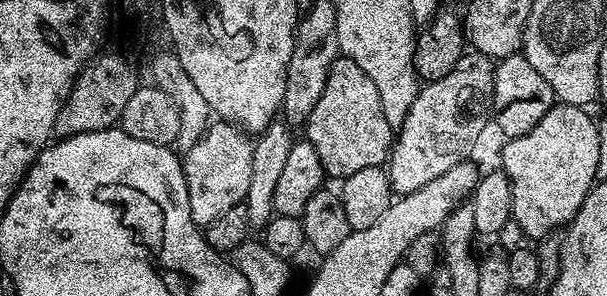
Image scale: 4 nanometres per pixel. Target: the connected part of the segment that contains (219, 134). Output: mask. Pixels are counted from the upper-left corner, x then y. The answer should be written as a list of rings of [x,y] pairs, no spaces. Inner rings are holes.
[[[223,120],[211,121],[200,140],[196,140],[196,144],[185,151],[182,171],[188,184],[188,208],[192,212],[192,220],[199,228],[205,228],[212,224],[212,220],[224,216],[228,208],[236,208],[245,203],[248,183],[252,180],[253,151],[251,135],[239,129],[233,122]]]

